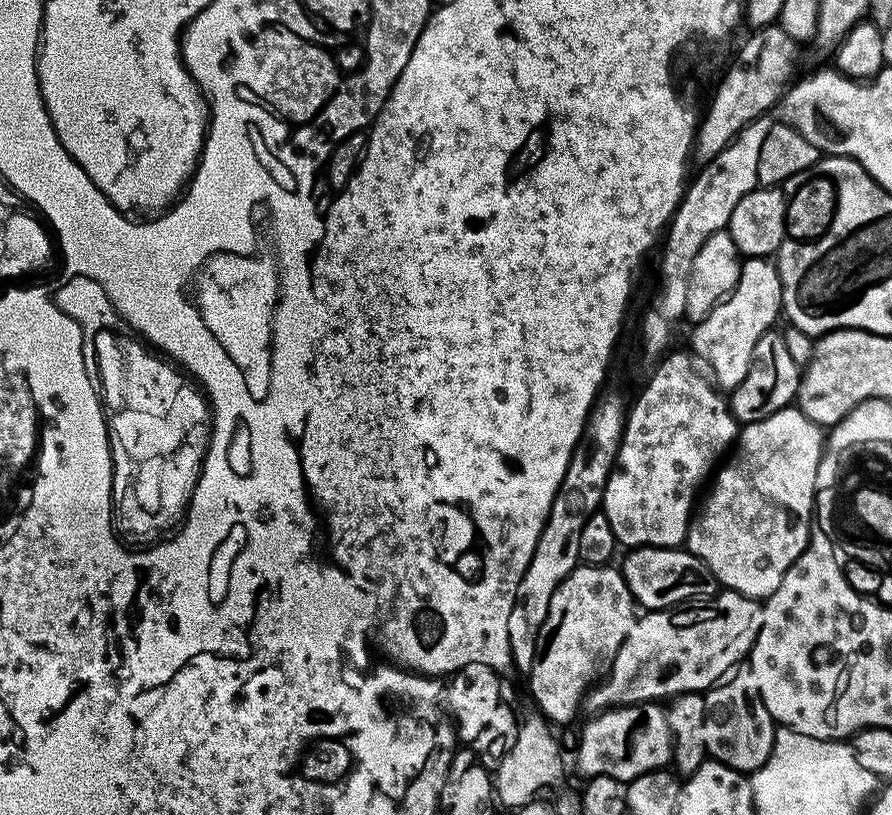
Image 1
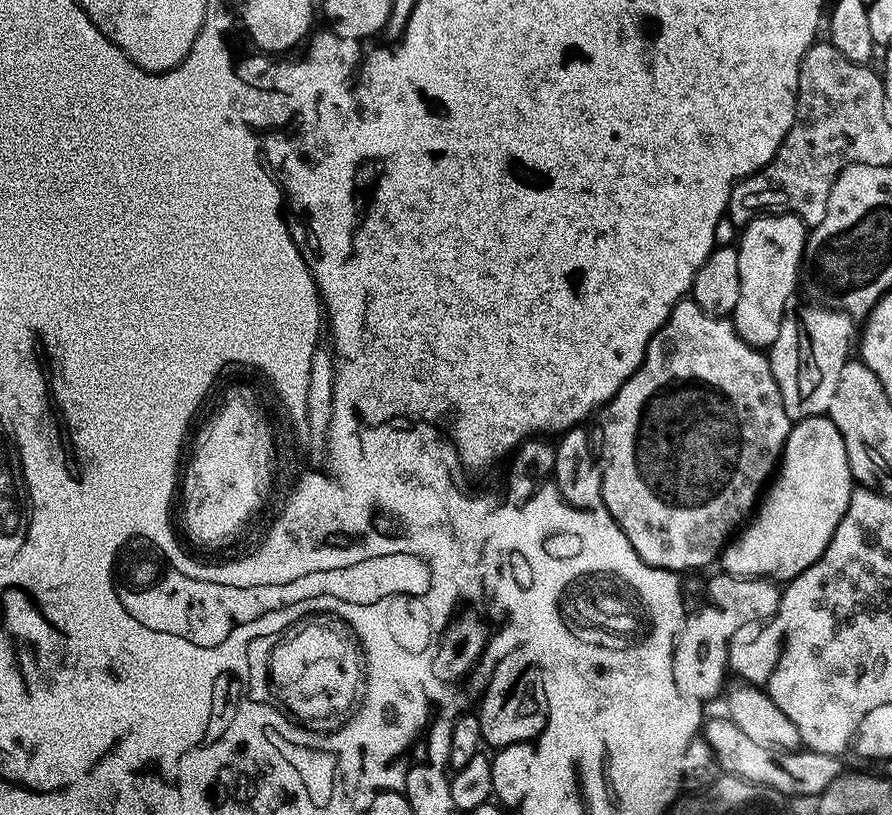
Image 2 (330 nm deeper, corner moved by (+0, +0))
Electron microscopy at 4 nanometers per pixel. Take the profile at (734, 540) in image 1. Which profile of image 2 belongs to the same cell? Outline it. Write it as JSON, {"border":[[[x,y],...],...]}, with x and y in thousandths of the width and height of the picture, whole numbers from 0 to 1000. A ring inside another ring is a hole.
{"border":[[[927,509],[891,517],[863,598],[836,647],[809,679],[811,701],[823,707],[891,713],[895,703],[902,702],[926,675],[939,640],[948,631],[956,598],[939,523]]]}

